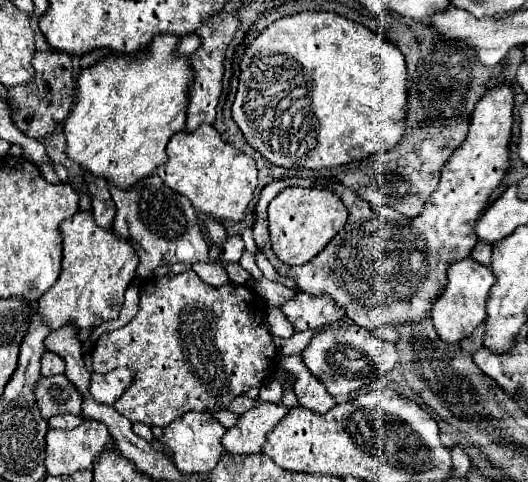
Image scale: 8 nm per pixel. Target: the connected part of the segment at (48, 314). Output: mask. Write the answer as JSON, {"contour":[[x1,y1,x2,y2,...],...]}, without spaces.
{"contour":[[78,211,74,217,60,225,62,231,62,273,54,287,50,287,36,303,42,321,54,331,74,323,76,329,94,329,104,321,116,319,124,291,134,279,138,267,138,255,128,241,116,237,114,231,106,231,94,223,90,211]]}

